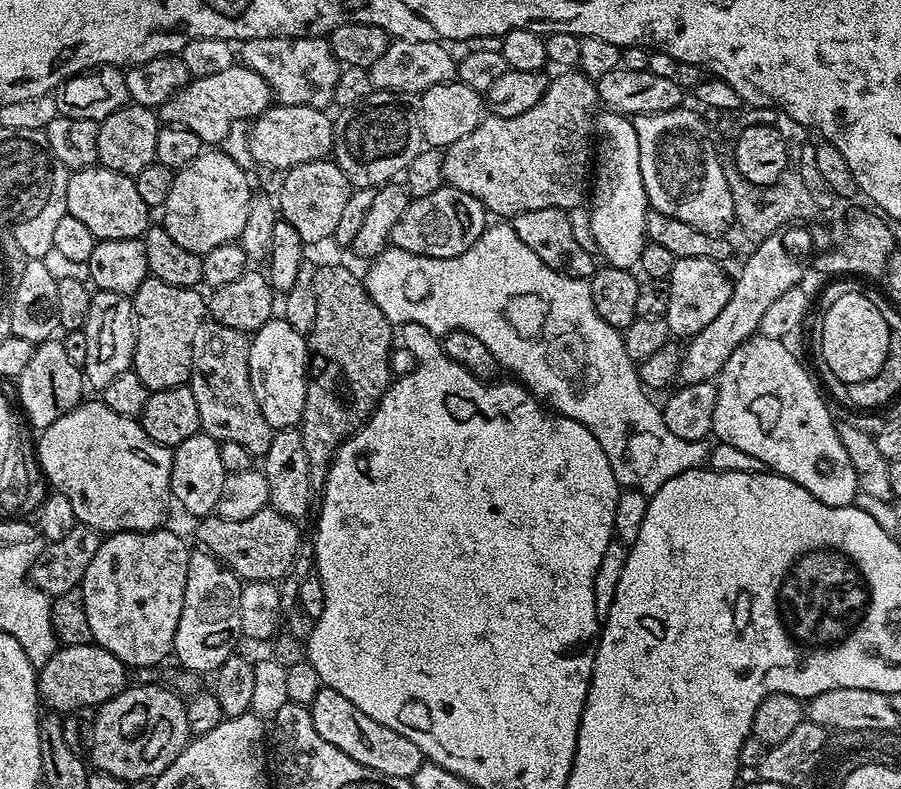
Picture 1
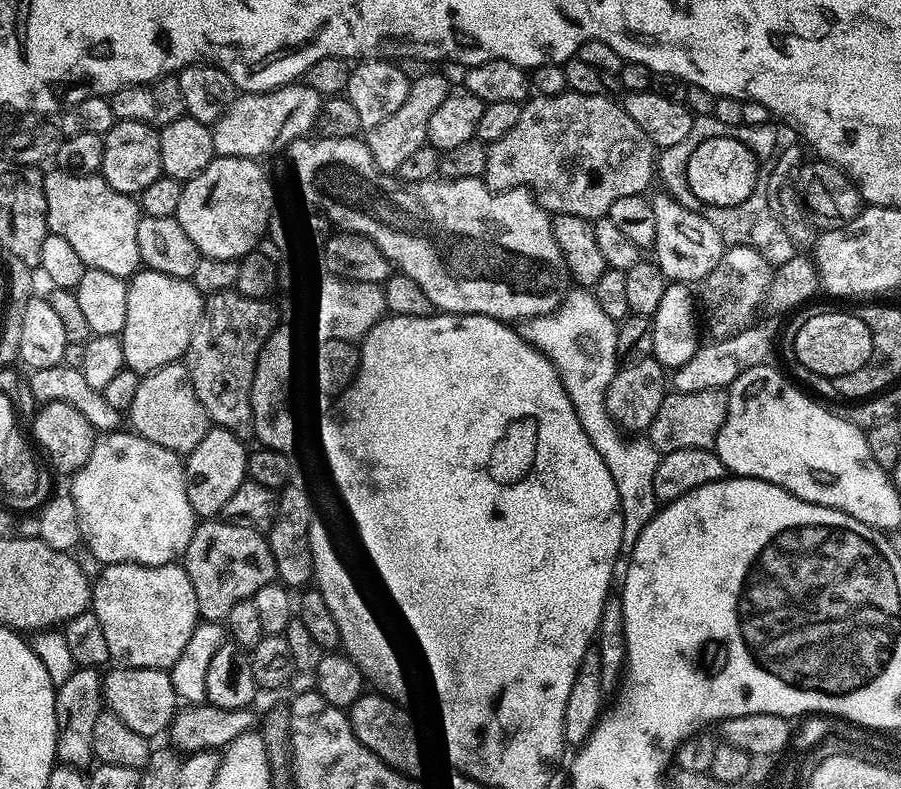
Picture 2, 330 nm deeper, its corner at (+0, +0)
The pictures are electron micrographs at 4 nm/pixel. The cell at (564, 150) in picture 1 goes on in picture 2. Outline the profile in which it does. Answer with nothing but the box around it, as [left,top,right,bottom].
[482,90,658,221]

